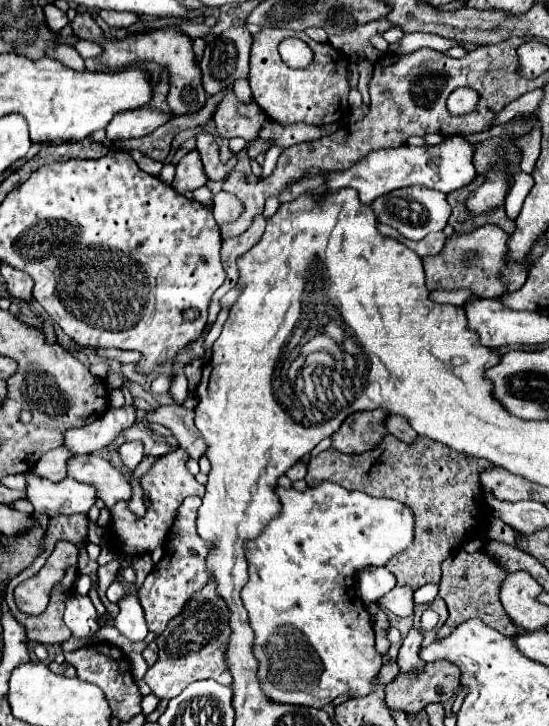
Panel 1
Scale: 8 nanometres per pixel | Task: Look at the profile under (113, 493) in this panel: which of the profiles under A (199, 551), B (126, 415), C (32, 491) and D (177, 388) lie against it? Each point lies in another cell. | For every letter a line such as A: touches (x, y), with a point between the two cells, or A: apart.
A: apart
B: touches (81, 454)
C: touches (84, 482)
D: apart

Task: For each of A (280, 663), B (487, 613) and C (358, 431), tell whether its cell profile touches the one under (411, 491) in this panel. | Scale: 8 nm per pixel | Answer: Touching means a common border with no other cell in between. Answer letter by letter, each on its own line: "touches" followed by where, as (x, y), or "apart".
A: touches (377, 497)
B: touches (444, 561)
C: touches (358, 451)

